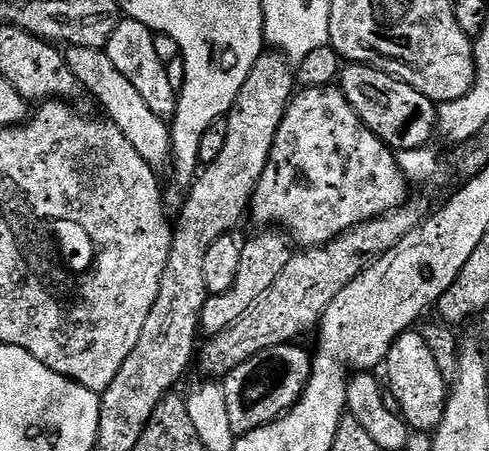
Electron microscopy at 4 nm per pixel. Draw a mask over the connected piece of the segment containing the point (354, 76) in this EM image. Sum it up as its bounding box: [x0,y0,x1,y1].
[340,64,438,152]

